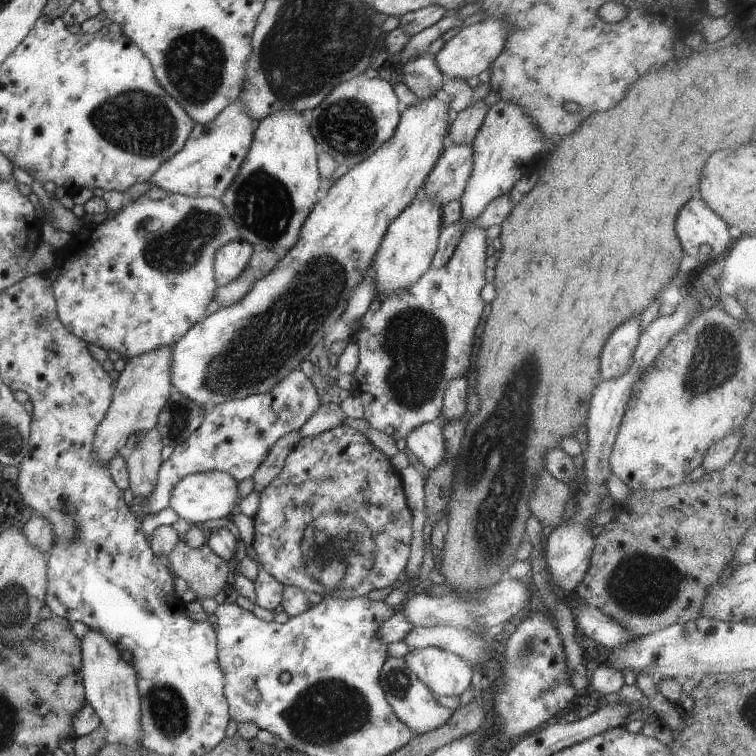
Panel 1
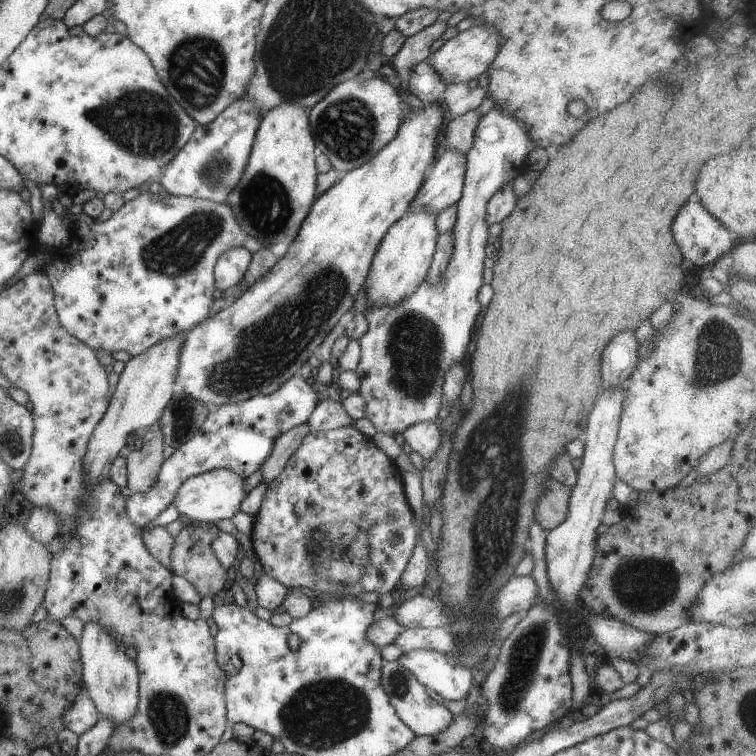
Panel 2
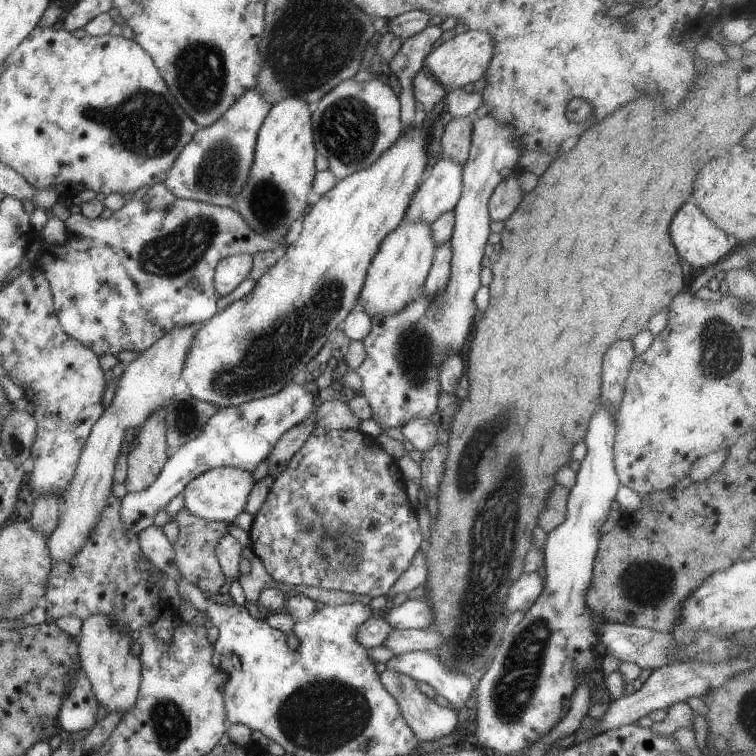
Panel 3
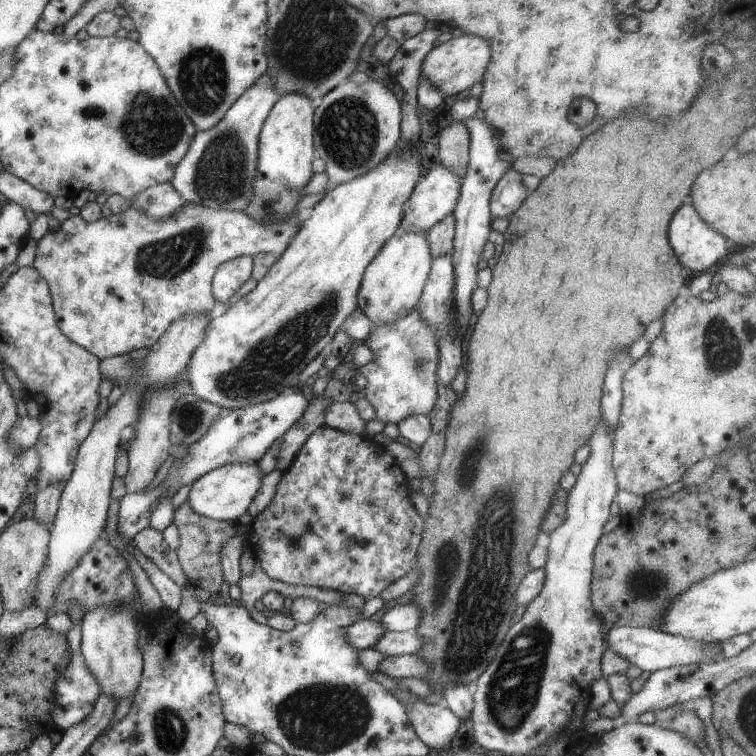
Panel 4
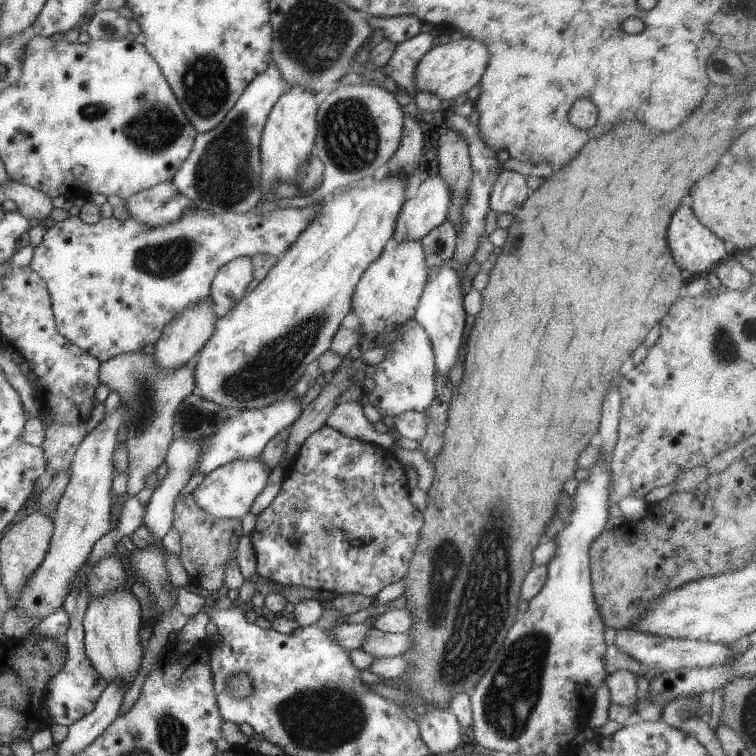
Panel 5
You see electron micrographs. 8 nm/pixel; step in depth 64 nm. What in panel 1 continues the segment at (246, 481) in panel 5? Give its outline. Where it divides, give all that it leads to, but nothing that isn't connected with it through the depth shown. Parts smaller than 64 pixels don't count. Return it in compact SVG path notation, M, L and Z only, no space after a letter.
M219 471L183 476L173 484L169 492L168 508L175 512L178 518L191 525L201 524L207 520L228 518L231 515L233 504L237 502L237 484L229 474Z

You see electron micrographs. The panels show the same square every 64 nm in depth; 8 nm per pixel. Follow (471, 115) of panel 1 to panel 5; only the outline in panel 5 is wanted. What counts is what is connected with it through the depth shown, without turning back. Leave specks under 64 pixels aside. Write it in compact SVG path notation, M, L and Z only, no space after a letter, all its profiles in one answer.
M447 128L447 132L437 139L436 158L438 174L451 190L446 220L449 220L457 231L461 222L459 212L465 202L463 198L467 192L467 182L471 178L468 141Z

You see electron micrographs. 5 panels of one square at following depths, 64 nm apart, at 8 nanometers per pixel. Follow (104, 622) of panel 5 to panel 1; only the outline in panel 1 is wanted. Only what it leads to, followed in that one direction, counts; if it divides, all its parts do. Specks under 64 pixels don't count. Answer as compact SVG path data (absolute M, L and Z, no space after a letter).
M87 630L80 642L81 681L86 704L93 708L101 726L107 731L109 741L125 746L127 750L139 750L141 748L141 704L132 664L121 660L115 644L111 644L103 634L95 630Z

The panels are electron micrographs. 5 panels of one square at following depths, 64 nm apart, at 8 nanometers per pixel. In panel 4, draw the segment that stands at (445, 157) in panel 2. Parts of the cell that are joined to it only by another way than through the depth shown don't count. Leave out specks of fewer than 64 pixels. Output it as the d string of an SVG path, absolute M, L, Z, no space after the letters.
M443 164L436 165L429 170L425 177L418 183L411 196L404 203L403 214L397 226L396 233L400 233L405 230L415 230L415 232L425 232L437 224L443 216L452 213L455 204L460 194L460 179L455 172L451 172L449 168L445 168Z

